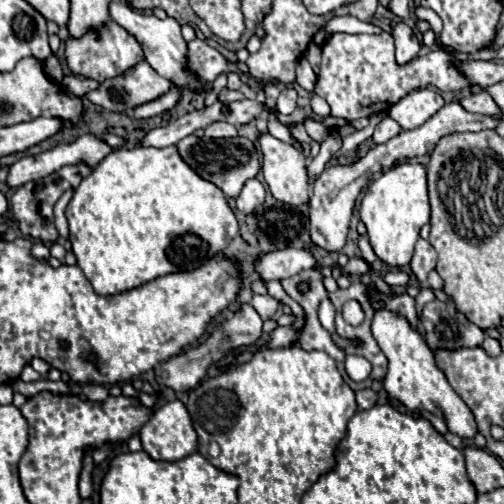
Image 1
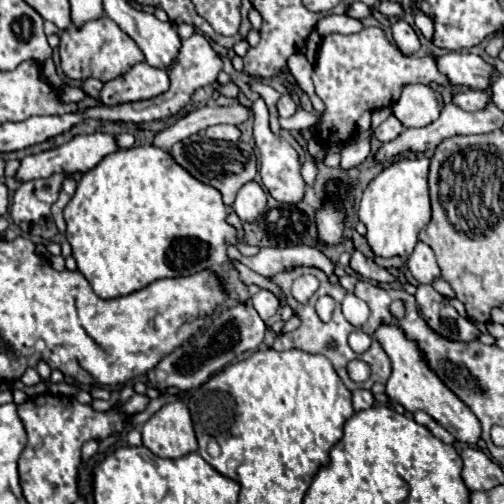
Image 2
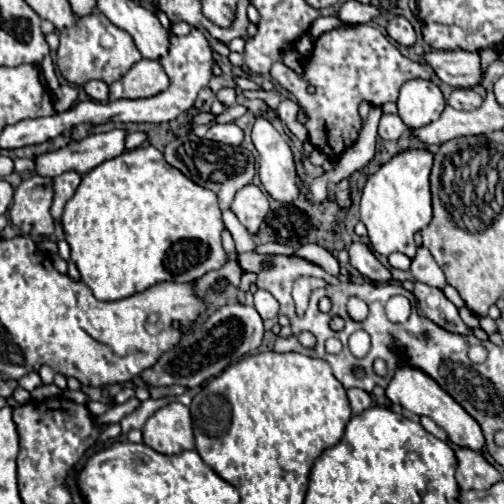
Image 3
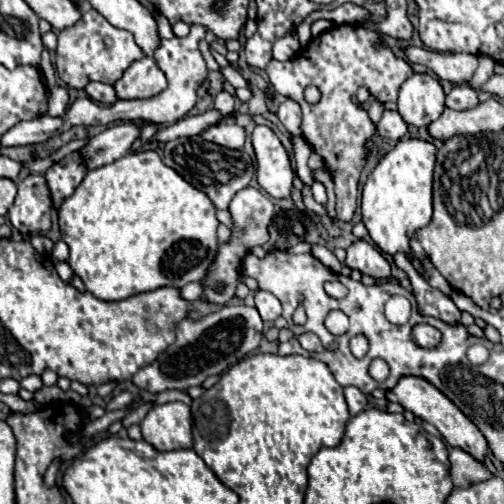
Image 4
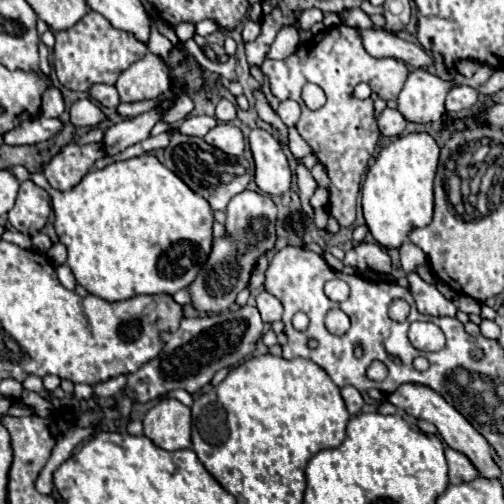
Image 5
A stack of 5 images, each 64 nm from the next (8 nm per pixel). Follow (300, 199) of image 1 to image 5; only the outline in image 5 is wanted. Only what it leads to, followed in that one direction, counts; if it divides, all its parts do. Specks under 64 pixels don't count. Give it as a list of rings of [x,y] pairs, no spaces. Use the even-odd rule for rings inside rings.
[[[256,128],[250,134],[250,148],[256,164],[256,184],[270,196],[282,196],[292,186],[292,170],[280,142],[266,130]]]

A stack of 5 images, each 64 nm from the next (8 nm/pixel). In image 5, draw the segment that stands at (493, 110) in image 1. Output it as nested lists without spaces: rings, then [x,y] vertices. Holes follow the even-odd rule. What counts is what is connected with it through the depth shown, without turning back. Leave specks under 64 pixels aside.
[[[454,86],[446,98],[446,110],[462,112],[462,110],[472,108],[476,102],[478,102],[478,90],[470,88],[470,86]]]

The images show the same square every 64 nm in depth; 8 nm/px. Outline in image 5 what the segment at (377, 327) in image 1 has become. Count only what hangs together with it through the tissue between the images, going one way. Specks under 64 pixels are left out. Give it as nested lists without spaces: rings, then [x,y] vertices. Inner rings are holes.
[[[402,384],[400,388],[396,388],[396,392],[388,394],[388,402],[392,402],[394,406],[398,406],[400,410],[404,410],[406,414],[410,414],[410,416],[414,416],[414,418],[422,418],[422,420],[432,422],[432,424],[438,428],[442,440],[444,440],[450,448],[466,454],[466,456],[472,460],[472,464],[478,468],[480,476],[484,476],[484,478],[498,478],[498,476],[500,476],[500,470],[498,470],[498,466],[496,466],[494,460],[492,460],[490,444],[486,442],[486,438],[484,438],[456,408],[452,408],[452,404],[448,404],[448,402],[446,402],[438,392],[434,392],[432,388],[422,386],[422,384]]]

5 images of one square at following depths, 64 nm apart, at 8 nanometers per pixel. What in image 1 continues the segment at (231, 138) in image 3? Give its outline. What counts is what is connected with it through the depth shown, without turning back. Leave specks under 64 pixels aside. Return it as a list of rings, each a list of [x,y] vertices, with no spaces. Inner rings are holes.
[[[212,122],[206,128],[206,136],[210,136],[210,138],[234,138],[234,136],[238,136],[238,132],[236,132],[236,126],[232,126],[228,122]]]

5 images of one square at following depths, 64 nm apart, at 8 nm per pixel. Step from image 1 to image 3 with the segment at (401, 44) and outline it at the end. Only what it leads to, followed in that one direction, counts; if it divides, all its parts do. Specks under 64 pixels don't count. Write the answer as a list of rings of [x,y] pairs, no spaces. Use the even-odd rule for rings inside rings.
[[[394,16],[388,22],[386,30],[388,30],[390,38],[394,38],[402,46],[414,46],[416,44],[416,32],[414,32],[412,24],[406,18],[402,18],[402,16]]]

